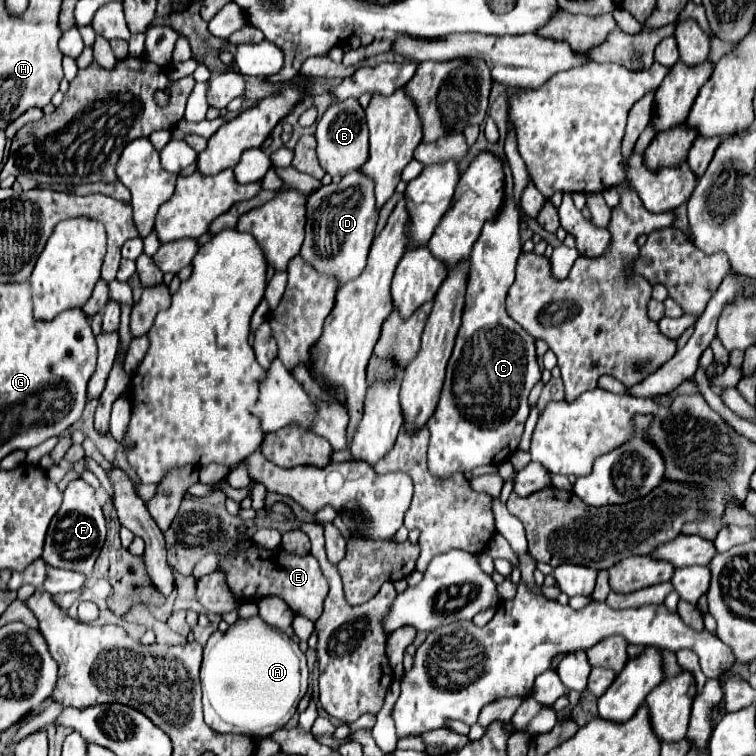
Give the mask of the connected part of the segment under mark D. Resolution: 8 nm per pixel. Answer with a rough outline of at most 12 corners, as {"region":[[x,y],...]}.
{"region":[[359,172],[307,198],[301,258],[339,284],[367,262],[379,212]]}

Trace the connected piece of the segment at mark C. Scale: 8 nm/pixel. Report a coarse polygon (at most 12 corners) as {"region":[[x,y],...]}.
{"region":[[529,184],[471,250],[463,324],[427,422],[439,478],[517,452],[535,340],[505,312]]}

